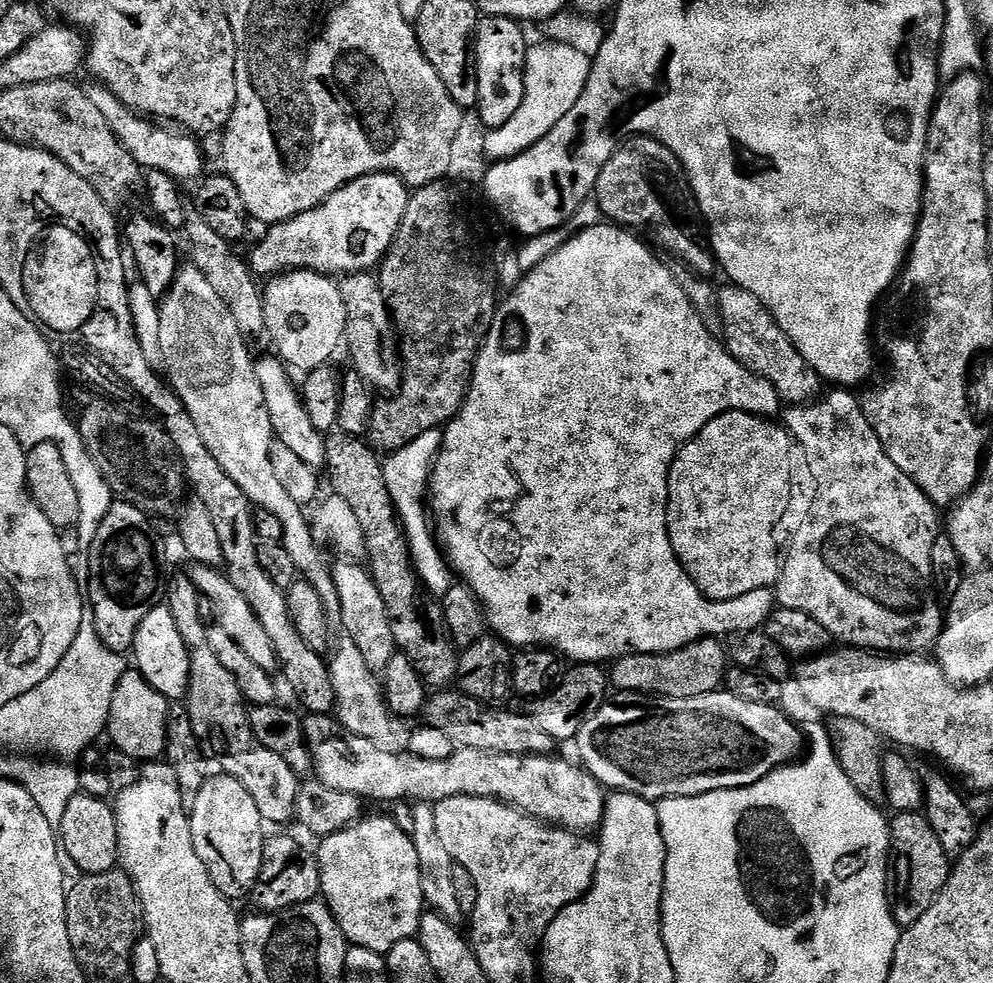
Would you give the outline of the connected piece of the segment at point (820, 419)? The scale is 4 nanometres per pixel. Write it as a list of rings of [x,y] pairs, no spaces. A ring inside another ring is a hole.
[[[832,390],[828,397],[825,395],[819,402],[798,404],[783,409],[784,427],[800,443],[802,450],[806,450],[806,462],[810,466],[810,474],[816,483],[816,500],[812,504],[812,514],[808,523],[796,536],[792,549],[788,551],[788,558],[784,561],[784,571],[780,573],[780,579],[774,591],[779,607],[802,610],[810,614],[815,620],[822,622],[822,626],[826,626],[834,638],[840,639],[841,636],[845,645],[855,646],[861,650],[875,650],[880,654],[924,654],[927,653],[927,648],[929,651],[935,645],[936,639],[944,631],[946,619],[945,609],[942,604],[940,608],[939,602],[936,601],[937,593],[934,591],[932,578],[932,551],[938,535],[938,529],[936,529],[938,509],[936,505],[929,502],[926,494],[913,480],[906,478],[906,474],[902,474],[902,470],[898,470],[898,466],[890,462],[882,442],[878,442],[878,434],[874,434],[866,414],[860,409],[859,399],[852,395],[853,393],[848,390]]]

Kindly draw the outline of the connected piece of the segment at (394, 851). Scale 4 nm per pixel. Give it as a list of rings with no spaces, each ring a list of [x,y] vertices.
[[[365,815],[363,819],[352,825],[351,828],[342,830],[333,836],[325,836],[319,841],[320,852],[315,853],[316,861],[320,867],[320,891],[322,893],[323,903],[327,904],[332,910],[332,917],[338,922],[338,926],[342,930],[345,940],[349,945],[357,948],[365,948],[366,950],[374,950],[381,954],[387,954],[392,951],[398,942],[406,942],[413,939],[420,931],[420,919],[424,917],[426,905],[424,903],[424,895],[422,894],[422,874],[418,866],[418,850],[414,850],[414,842],[411,835],[407,831],[404,832],[391,820],[388,816],[371,816]]]

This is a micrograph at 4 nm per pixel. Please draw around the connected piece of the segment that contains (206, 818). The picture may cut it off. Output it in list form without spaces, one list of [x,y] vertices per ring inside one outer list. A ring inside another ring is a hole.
[[[221,772],[209,775],[190,810],[189,820],[194,848],[214,886],[228,899],[245,899],[257,882],[266,839],[263,830],[266,822],[261,818],[254,798],[233,776]]]

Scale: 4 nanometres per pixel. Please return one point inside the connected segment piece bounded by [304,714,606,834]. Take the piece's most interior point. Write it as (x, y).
(558, 793)

